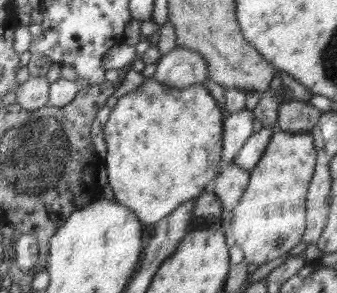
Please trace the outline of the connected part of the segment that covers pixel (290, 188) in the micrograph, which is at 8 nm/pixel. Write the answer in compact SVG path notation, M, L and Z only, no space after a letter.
M276 130L262 158L250 171L249 183L232 209L230 243L240 246L247 263L264 264L289 252L301 241L306 226L307 192L317 164L310 132Z

